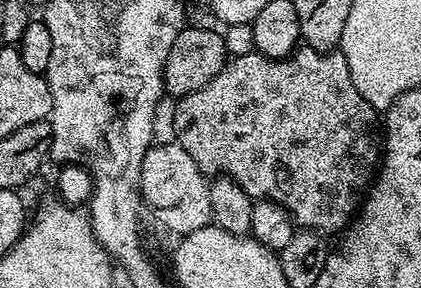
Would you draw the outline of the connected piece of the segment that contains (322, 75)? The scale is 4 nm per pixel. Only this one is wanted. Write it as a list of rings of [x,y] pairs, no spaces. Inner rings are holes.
[[[298,47],[289,57],[284,57],[281,61],[263,57],[257,52],[232,57],[228,64],[222,67],[222,71],[218,71],[218,75],[210,79],[210,83],[206,83],[198,91],[179,98],[175,105],[176,110],[172,113],[172,129],[176,132],[175,144],[183,147],[186,155],[190,155],[194,163],[198,163],[198,167],[205,175],[229,177],[231,181],[238,183],[238,187],[242,187],[242,191],[246,191],[248,197],[273,201],[288,212],[289,217],[300,229],[315,229],[321,235],[336,232],[339,234],[357,216],[382,161],[377,110],[373,109],[370,103],[366,103],[366,99],[362,99],[362,94],[358,92],[358,87],[354,87],[354,79],[350,79],[350,67],[343,53],[339,51],[320,53],[316,49]]]

